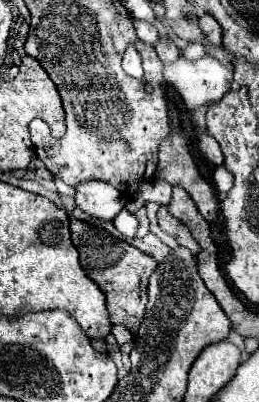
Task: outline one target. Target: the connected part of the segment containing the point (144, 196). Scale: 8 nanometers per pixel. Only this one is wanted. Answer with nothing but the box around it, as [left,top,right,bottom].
[125,180,173,214]

